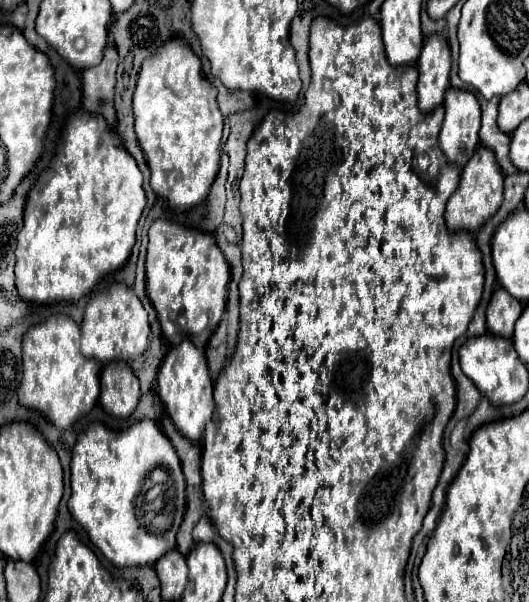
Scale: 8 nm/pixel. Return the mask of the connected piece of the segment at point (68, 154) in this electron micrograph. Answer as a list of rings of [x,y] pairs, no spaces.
[[[78,110],[68,122],[66,132],[64,132],[62,140],[56,146],[56,156],[52,158],[48,170],[38,178],[38,182],[34,184],[34,188],[28,194],[28,202],[26,202],[26,210],[24,210],[24,228],[18,234],[18,246],[16,246],[16,290],[18,290],[20,298],[26,300],[26,302],[52,304],[52,302],[78,302],[82,296],[90,294],[94,290],[94,286],[106,274],[116,272],[126,264],[126,260],[132,252],[132,246],[136,242],[136,226],[138,226],[138,220],[142,216],[144,206],[146,206],[146,194],[144,194],[144,188],[142,188],[142,174],[136,166],[136,160],[132,156],[128,156],[120,138],[116,138],[116,134],[106,126],[104,118],[92,116],[84,110]]]

